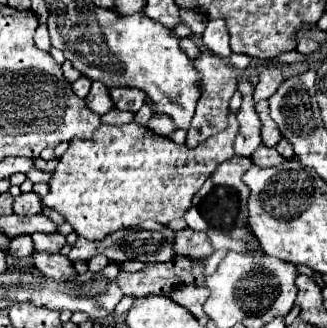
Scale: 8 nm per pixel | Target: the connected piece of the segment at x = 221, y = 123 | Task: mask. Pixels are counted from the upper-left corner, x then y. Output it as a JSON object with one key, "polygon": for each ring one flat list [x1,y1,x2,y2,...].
{"polygon":[[203,52,197,60,195,60,195,68,199,70,201,74,201,82,203,82,203,96,201,100,197,102,197,112,193,116,193,122,191,122,191,128,187,132,187,142,185,146,189,148,195,148,199,146,201,142,205,142,207,138,211,138,215,132,221,132,223,128,227,128,227,114,229,114,229,100,233,96,233,92,237,90,237,76,235,76,235,70,219,56,211,54,211,52]]}

